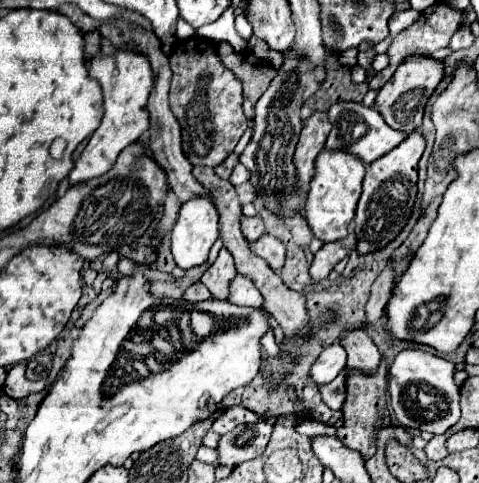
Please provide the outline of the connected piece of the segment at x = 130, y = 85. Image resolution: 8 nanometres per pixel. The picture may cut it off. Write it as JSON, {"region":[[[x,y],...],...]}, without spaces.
{"region":[[[122,50],[116,52],[116,56],[98,54],[90,62],[90,78],[94,78],[102,88],[104,116],[102,116],[102,124],[92,134],[74,170],[70,172],[68,176],[70,184],[88,182],[90,178],[106,174],[114,166],[118,154],[126,146],[134,144],[150,128],[150,114],[146,110],[146,102],[148,102],[154,80],[152,80],[150,62],[146,56],[136,54],[136,52],[122,52]]]}

